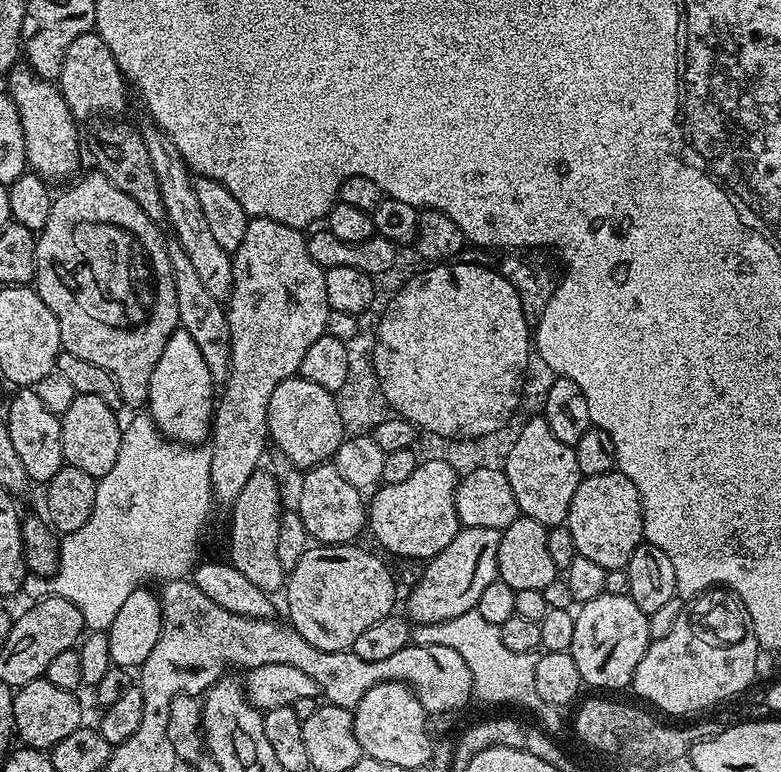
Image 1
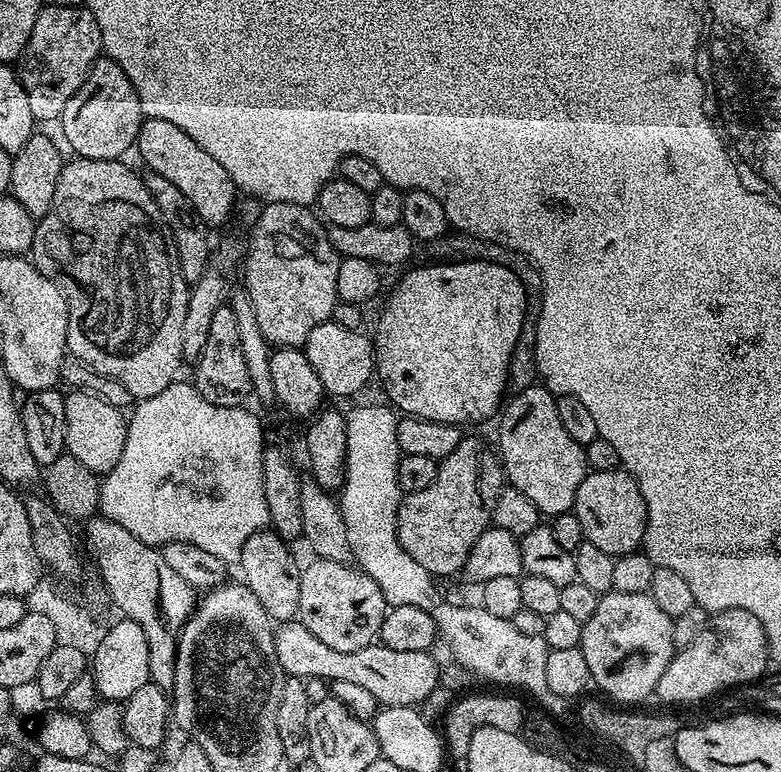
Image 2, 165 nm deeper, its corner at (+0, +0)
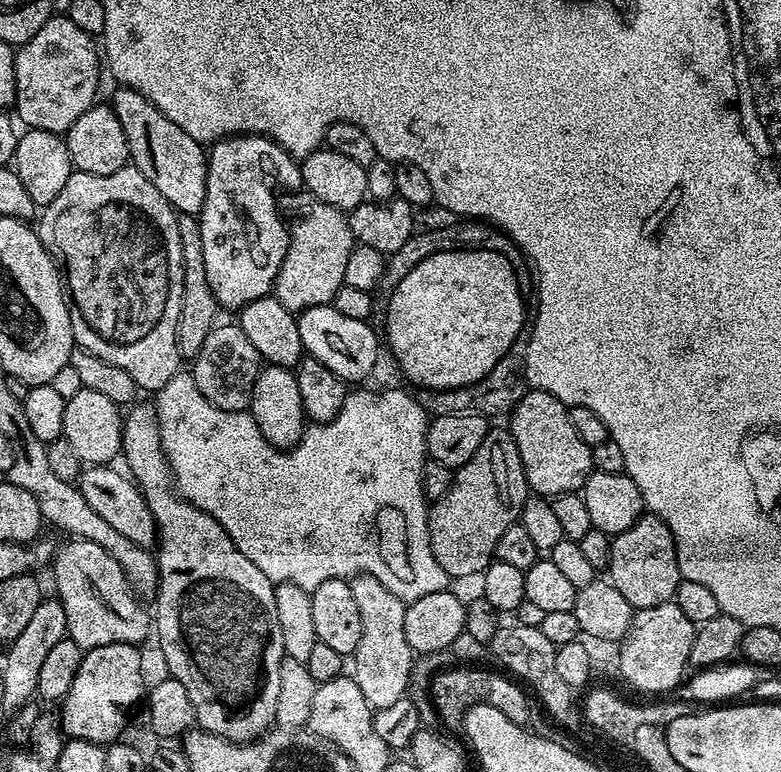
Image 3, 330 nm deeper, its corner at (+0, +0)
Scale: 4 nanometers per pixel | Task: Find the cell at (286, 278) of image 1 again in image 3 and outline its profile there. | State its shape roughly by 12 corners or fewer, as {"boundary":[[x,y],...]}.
{"boundary":[[288,194],[274,295],[293,314],[332,303],[354,241],[345,213]]}

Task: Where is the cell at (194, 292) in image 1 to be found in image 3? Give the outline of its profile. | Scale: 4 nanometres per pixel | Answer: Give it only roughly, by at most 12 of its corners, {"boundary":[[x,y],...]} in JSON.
{"boundary":[[239,323],[215,325],[190,371],[202,396],[245,411],[262,367]]}

